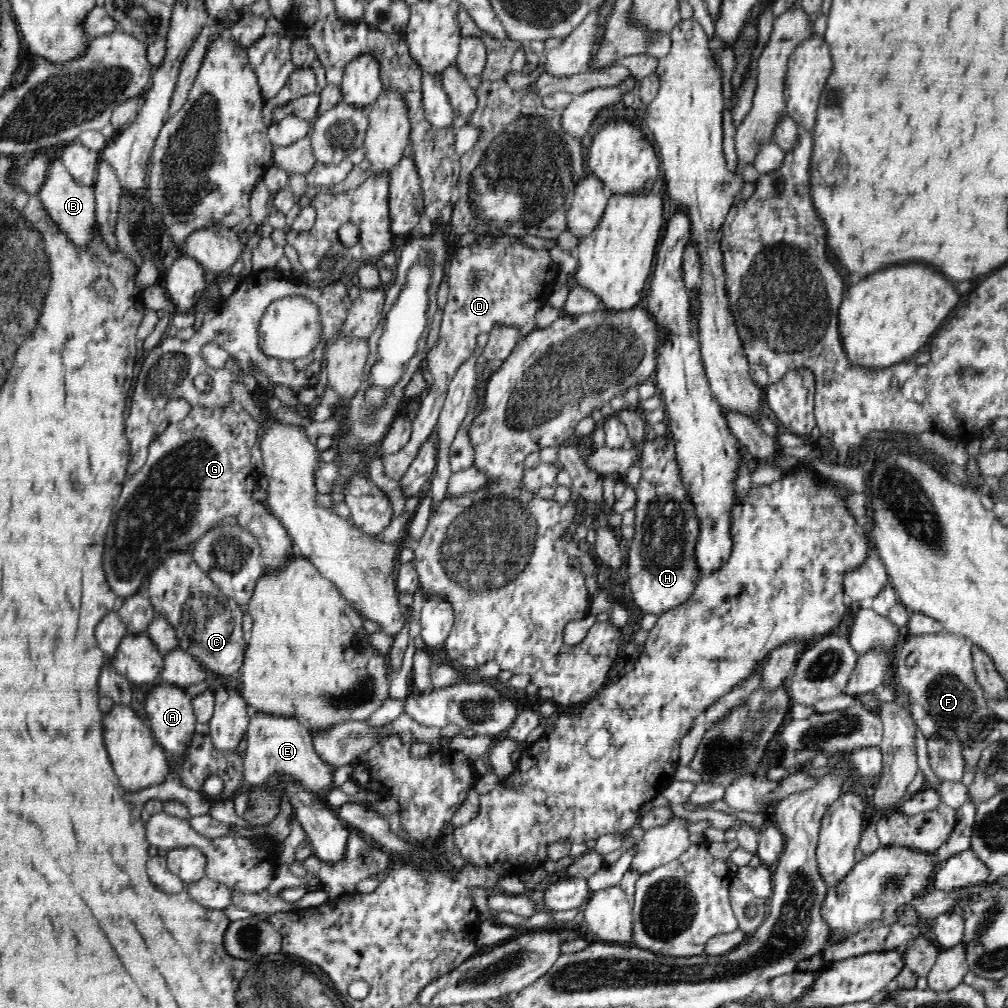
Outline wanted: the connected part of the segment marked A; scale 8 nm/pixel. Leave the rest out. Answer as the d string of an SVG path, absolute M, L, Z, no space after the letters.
M161 681L154 684L152 690L150 689L146 694L144 708L148 714L147 721L152 729L152 734L163 752L170 754L170 758L174 758L174 760L183 761L183 756L186 754L188 744L194 734L194 724L197 720L191 702L192 699L186 689Z

